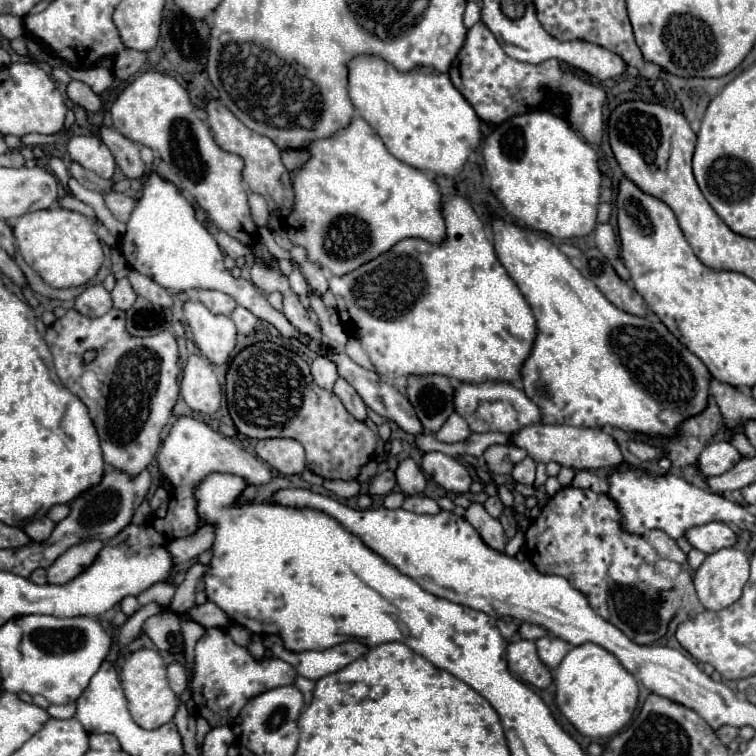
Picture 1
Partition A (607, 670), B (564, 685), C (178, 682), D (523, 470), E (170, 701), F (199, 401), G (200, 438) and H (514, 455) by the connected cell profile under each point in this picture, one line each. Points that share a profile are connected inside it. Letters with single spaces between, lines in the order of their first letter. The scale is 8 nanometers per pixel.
A B
C
D
E
F
G
H

